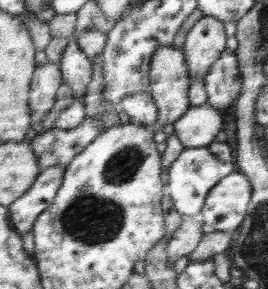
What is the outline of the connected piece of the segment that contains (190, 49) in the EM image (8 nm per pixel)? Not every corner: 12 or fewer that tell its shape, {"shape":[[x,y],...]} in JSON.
{"shape":[[203,16],[184,51],[191,77],[207,77],[229,51],[226,22]]}

